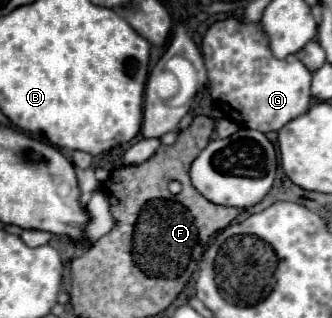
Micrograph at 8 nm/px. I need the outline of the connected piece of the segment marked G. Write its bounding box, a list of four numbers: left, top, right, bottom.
[202,17,310,133]

